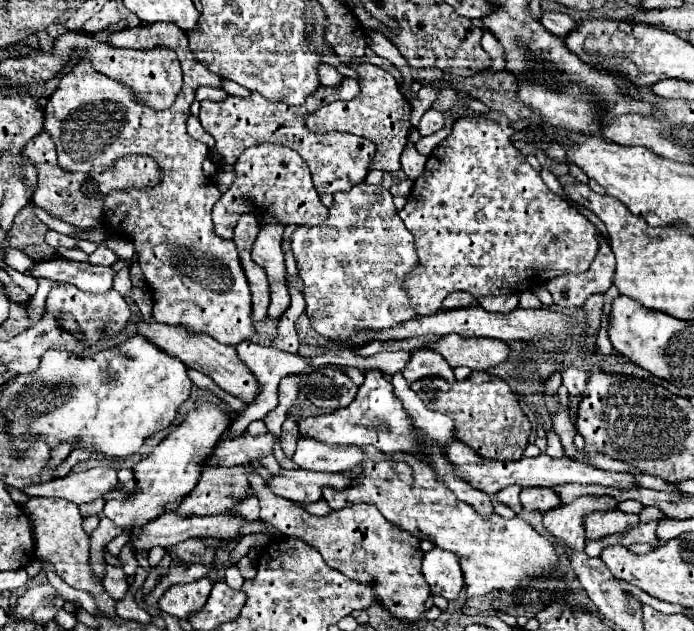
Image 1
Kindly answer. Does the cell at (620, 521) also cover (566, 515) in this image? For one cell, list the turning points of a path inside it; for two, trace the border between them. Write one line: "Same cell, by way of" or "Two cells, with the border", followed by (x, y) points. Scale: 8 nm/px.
Two cells, with the border (586, 541), (586, 532), (583, 528), (583, 520), (586, 519), (588, 515), (591, 515), (591, 512), (615, 511), (617, 509)

